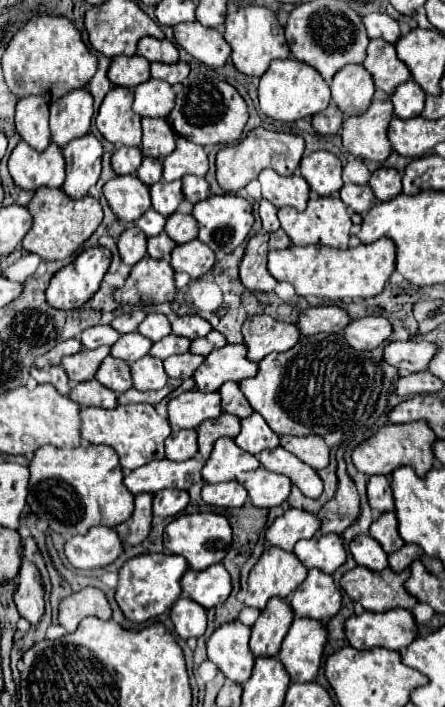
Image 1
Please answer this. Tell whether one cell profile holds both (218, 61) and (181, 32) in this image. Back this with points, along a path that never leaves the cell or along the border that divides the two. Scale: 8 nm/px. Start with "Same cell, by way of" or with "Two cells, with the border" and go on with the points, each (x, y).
Same cell, by way of (191, 44)

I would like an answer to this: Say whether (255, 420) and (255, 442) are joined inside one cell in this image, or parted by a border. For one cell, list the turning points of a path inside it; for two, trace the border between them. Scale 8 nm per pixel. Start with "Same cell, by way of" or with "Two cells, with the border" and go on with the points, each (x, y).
Same cell, by way of (253, 431)

